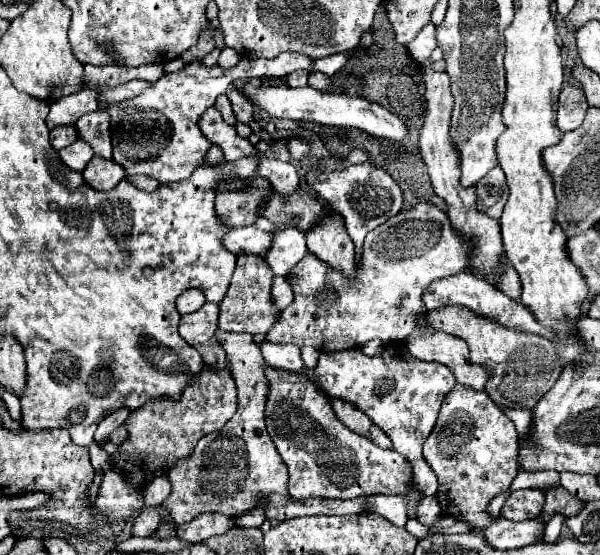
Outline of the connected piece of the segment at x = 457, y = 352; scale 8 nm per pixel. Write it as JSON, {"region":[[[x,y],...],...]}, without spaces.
{"region":[[[420,315],[416,323],[418,323],[416,331],[412,331],[408,339],[404,339],[408,353],[412,357],[420,361],[436,361],[446,365],[456,377],[456,381],[462,385],[470,385],[474,389],[484,387],[488,373],[482,367],[470,363],[466,341],[462,341],[460,337],[448,335],[444,331],[430,329],[424,315]]]}

